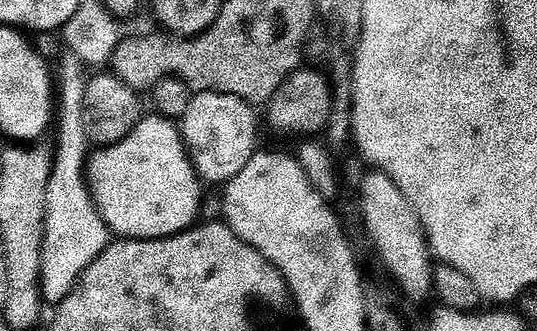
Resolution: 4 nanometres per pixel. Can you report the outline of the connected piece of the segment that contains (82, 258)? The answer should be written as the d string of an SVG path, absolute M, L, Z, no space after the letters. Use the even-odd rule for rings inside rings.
M67 54L64 55L64 60L59 64L59 72L57 68L57 132L59 128L59 145L54 145L53 159L51 162L51 177L49 178L49 186L47 187L47 217L45 218L45 234L43 235L43 253L41 254L41 278L39 279L39 289L43 291L43 299L48 305L57 306L72 290L75 289L79 279L83 276L83 271L94 262L97 257L107 249L107 245L112 243L113 233L107 227L105 221L101 218L99 208L96 206L94 200L89 195L89 185L87 182L87 166L89 163L89 141L85 134L85 90L87 89L87 82L89 79L89 69L87 65L81 62L81 58Z

